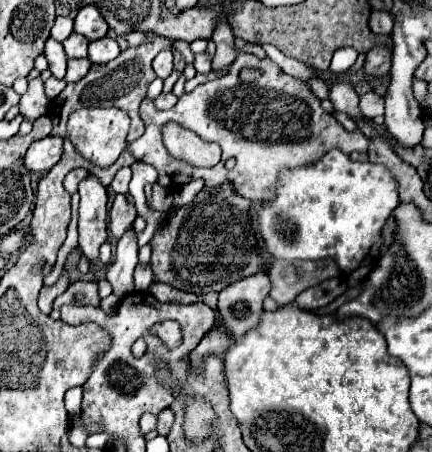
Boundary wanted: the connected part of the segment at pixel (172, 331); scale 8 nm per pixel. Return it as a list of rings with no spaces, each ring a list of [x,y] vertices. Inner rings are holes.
[[[163,321],[153,325],[153,334],[169,347],[177,347],[181,343],[181,329],[175,321]]]

